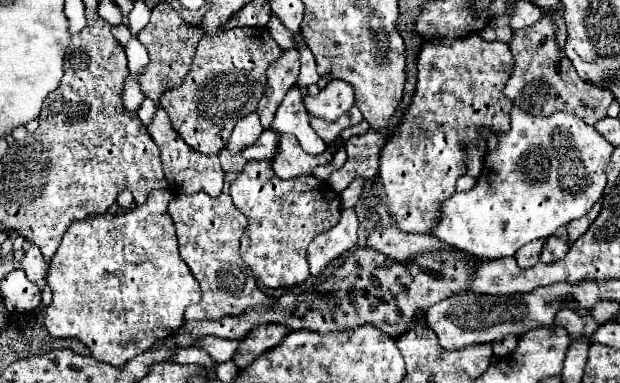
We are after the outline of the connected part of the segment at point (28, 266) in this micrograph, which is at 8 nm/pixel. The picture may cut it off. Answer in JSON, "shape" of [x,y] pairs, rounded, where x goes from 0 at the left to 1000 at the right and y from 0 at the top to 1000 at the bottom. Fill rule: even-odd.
{"shape":[[[40,637],[40,668],[34,679],[34,700],[40,705],[50,736],[60,736],[73,721],[76,689],[69,684],[69,663],[63,663],[63,648],[56,637]]]}

